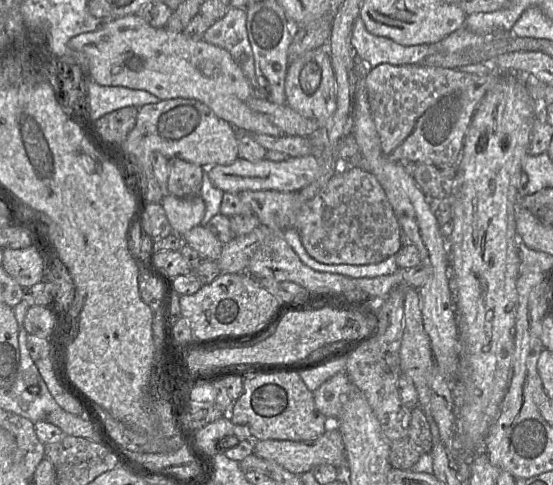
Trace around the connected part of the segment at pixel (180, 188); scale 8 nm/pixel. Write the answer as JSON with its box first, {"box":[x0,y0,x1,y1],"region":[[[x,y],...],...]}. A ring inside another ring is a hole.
{"box":[167,158,204,197],"region":[[[179,158],[167,159],[167,192],[175,197],[200,195],[204,168]]]}

